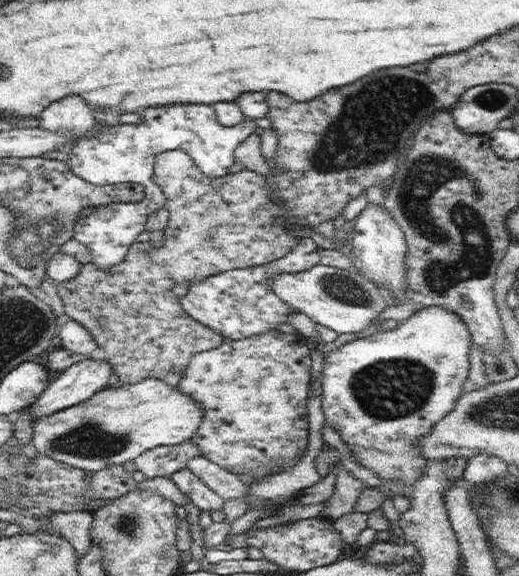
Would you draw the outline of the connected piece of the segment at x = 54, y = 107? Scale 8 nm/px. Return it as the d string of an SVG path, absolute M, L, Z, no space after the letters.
M66 96L51 102L38 117L38 127L49 131L70 131L77 140L96 123L93 106L80 96Z

